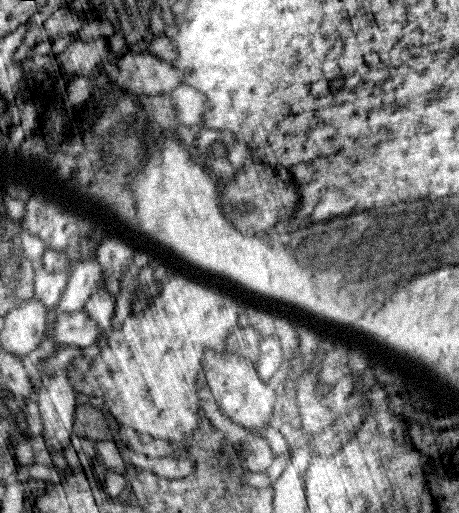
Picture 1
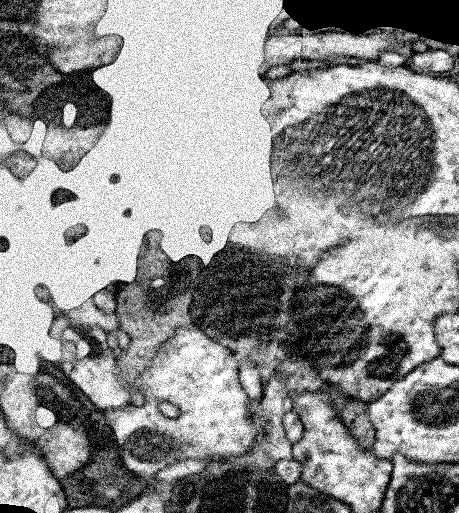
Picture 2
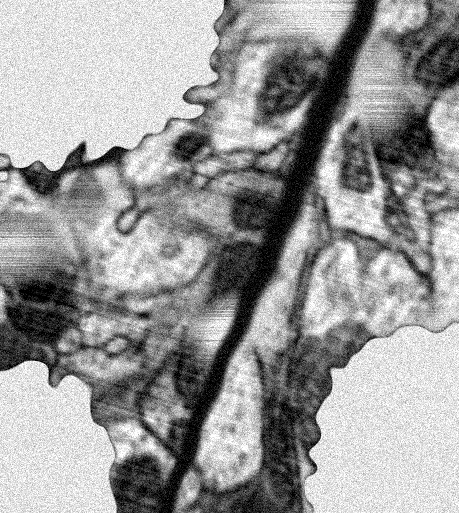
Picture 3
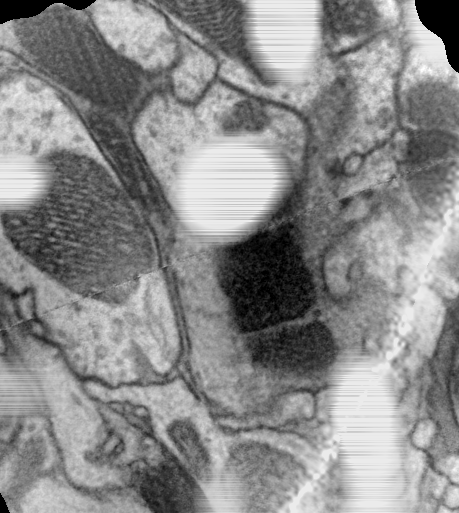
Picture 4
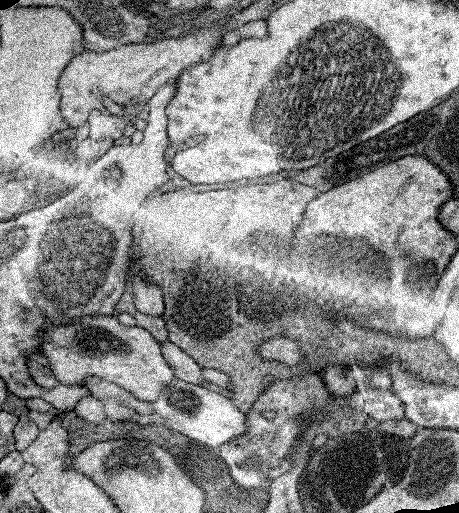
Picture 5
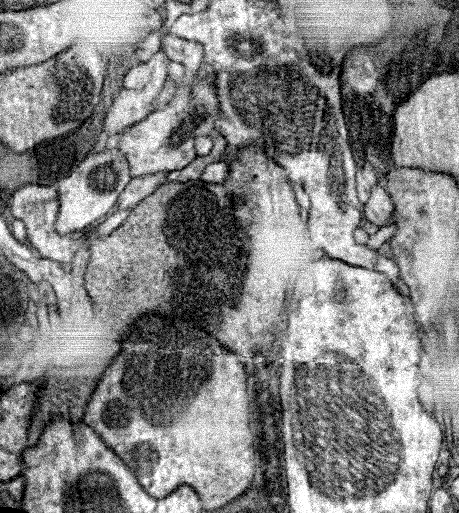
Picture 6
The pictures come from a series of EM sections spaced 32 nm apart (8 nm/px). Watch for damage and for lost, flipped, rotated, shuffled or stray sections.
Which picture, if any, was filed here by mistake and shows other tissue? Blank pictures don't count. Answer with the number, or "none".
1

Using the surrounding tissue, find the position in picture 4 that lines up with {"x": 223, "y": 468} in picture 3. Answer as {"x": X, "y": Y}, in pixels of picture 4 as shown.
{"x": 162, "y": 112}

